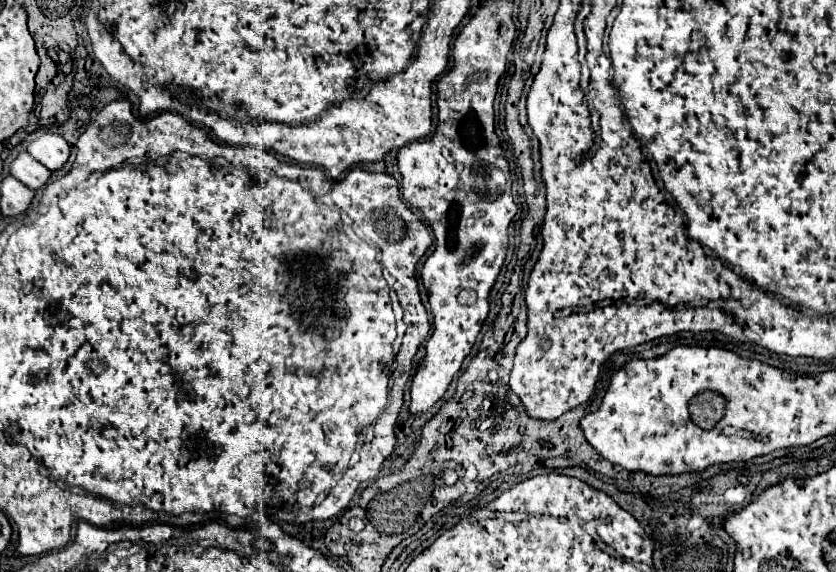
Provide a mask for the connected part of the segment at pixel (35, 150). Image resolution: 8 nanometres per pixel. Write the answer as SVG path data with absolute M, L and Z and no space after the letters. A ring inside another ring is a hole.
M57 133L39 135L33 143L29 143L27 151L31 157L35 157L39 163L43 163L51 171L61 169L69 159L69 145Z

